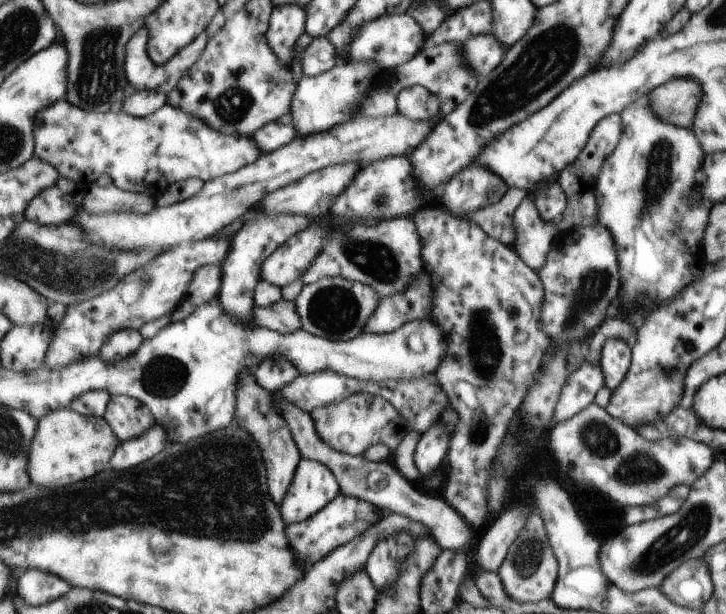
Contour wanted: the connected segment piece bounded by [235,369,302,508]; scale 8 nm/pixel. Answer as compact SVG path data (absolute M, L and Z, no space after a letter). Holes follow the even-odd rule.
M246 370L241 376L240 390L237 391L236 418L240 422L240 426L244 426L246 430L250 430L254 434L254 438L258 440L258 444L262 444L262 452L266 452L264 458L266 466L268 466L268 482L270 482L270 496L273 501L277 502L280 508L282 500L285 499L286 492L289 491L290 483L296 476L297 467L300 466L302 459L300 449L294 439L289 423L284 422L284 418L280 416L277 408L272 408L270 402L270 394L260 388L261 382L254 380L256 375L252 370ZM260 384L260 386L258 386Z

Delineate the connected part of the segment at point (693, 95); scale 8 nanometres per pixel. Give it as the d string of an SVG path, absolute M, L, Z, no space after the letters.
M672 80L670 84L664 83L662 88L658 88L658 92L651 92L650 96L651 105L657 112L657 116L664 122L669 122L678 127L692 129L694 126L694 119L697 116L698 107L701 106L700 102L700 86L692 80Z

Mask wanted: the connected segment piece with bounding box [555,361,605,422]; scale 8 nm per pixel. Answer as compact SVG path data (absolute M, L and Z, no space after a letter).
M583 362L565 384L557 406L555 422L568 420L594 403L597 392L605 387L605 375L601 366Z

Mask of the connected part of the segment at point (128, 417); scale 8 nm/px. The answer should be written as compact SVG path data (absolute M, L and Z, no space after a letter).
M113 395L105 417L122 443L140 438L159 423L149 405L128 395Z

